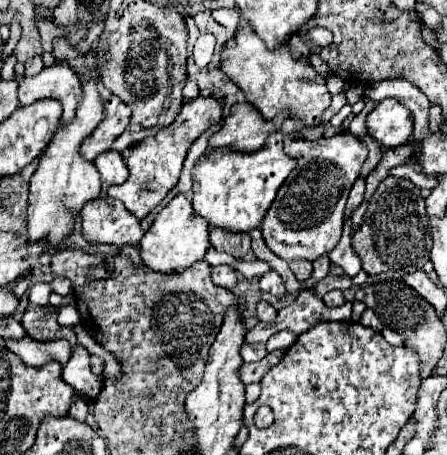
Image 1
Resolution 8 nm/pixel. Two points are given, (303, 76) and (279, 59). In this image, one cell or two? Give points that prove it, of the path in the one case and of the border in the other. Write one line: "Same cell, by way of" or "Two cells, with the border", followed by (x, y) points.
Same cell, by way of (289, 73)

